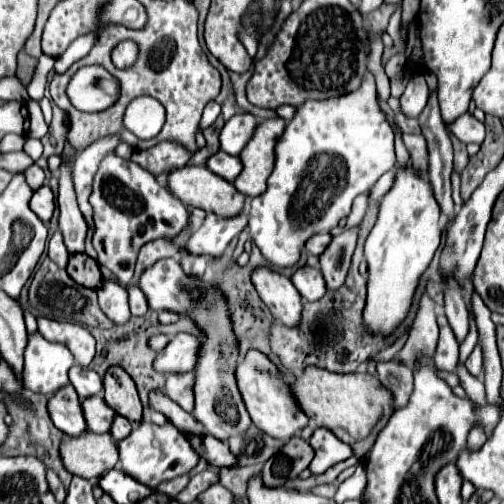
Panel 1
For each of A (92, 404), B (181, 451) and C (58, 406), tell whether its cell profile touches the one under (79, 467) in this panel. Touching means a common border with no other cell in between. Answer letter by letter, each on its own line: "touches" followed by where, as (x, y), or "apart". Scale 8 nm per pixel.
A: touches (98, 433)
B: touches (118, 454)
C: touches (77, 435)

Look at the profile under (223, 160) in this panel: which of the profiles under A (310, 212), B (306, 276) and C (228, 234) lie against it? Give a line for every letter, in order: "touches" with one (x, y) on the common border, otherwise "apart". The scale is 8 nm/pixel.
A: apart
B: apart
C: apart

